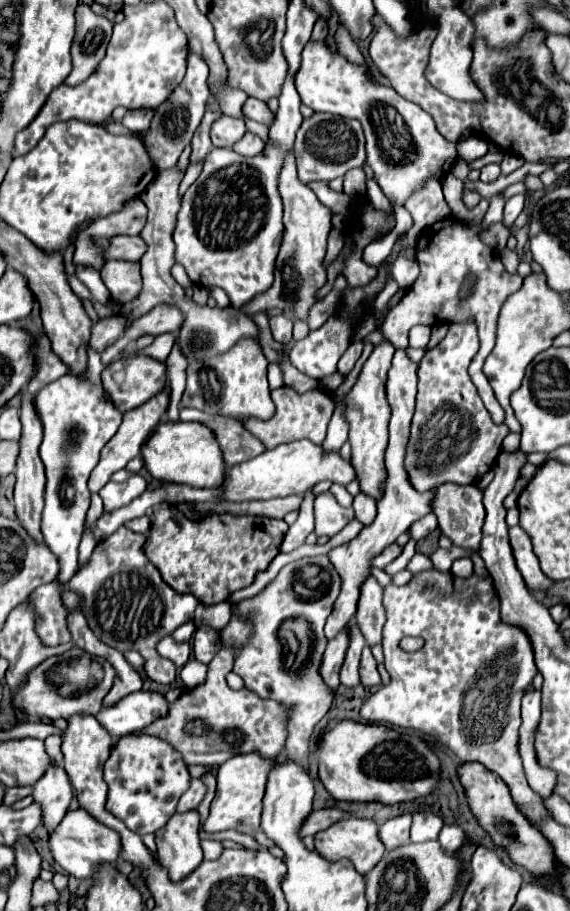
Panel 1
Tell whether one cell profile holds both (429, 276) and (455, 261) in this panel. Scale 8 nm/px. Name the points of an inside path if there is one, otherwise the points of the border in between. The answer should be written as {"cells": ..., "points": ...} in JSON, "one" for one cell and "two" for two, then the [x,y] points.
{"cells":"one","points":[[442,268]]}

